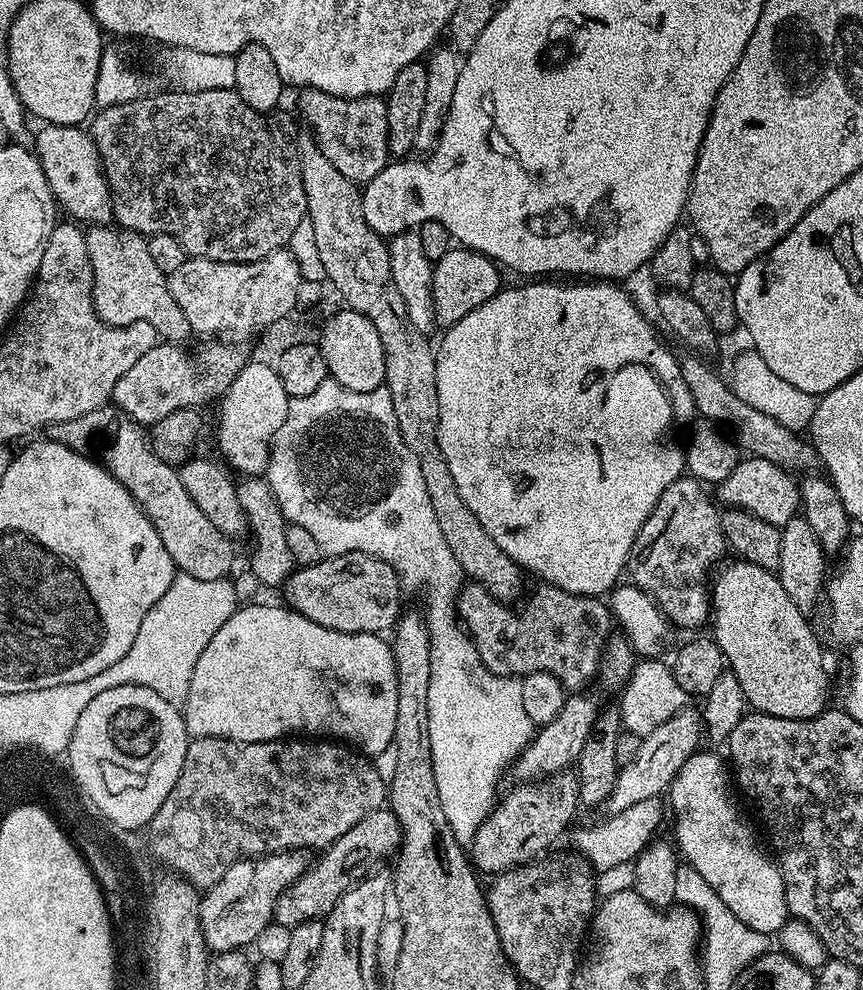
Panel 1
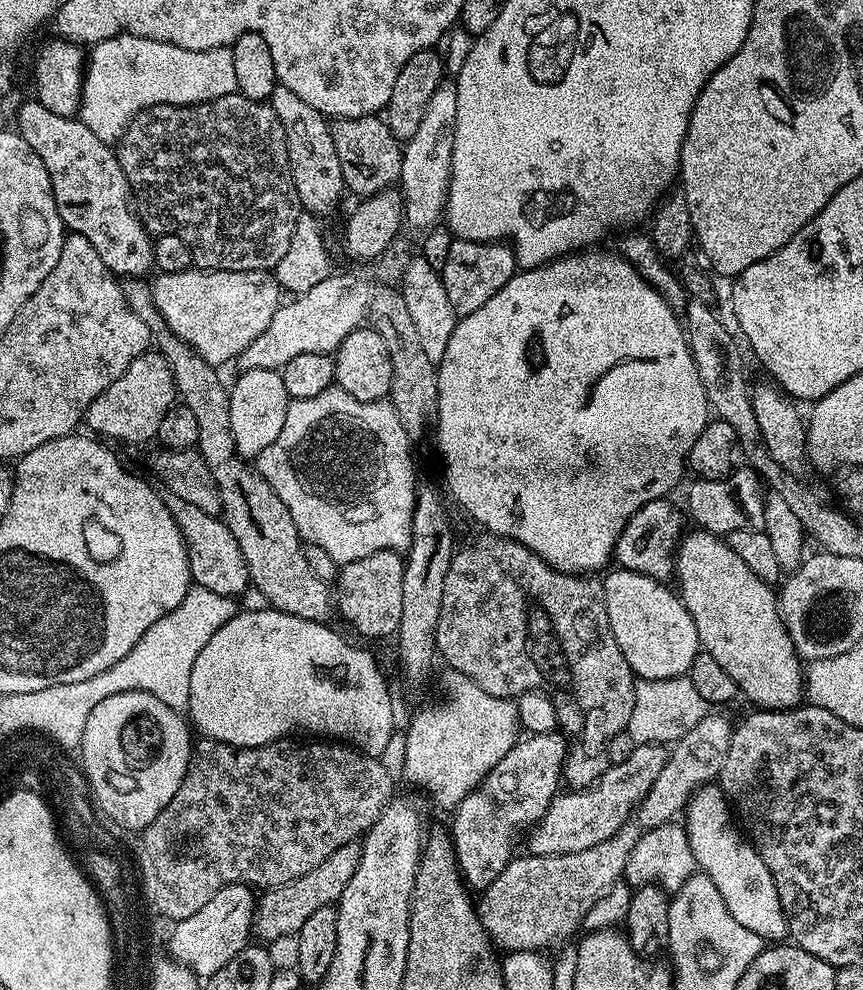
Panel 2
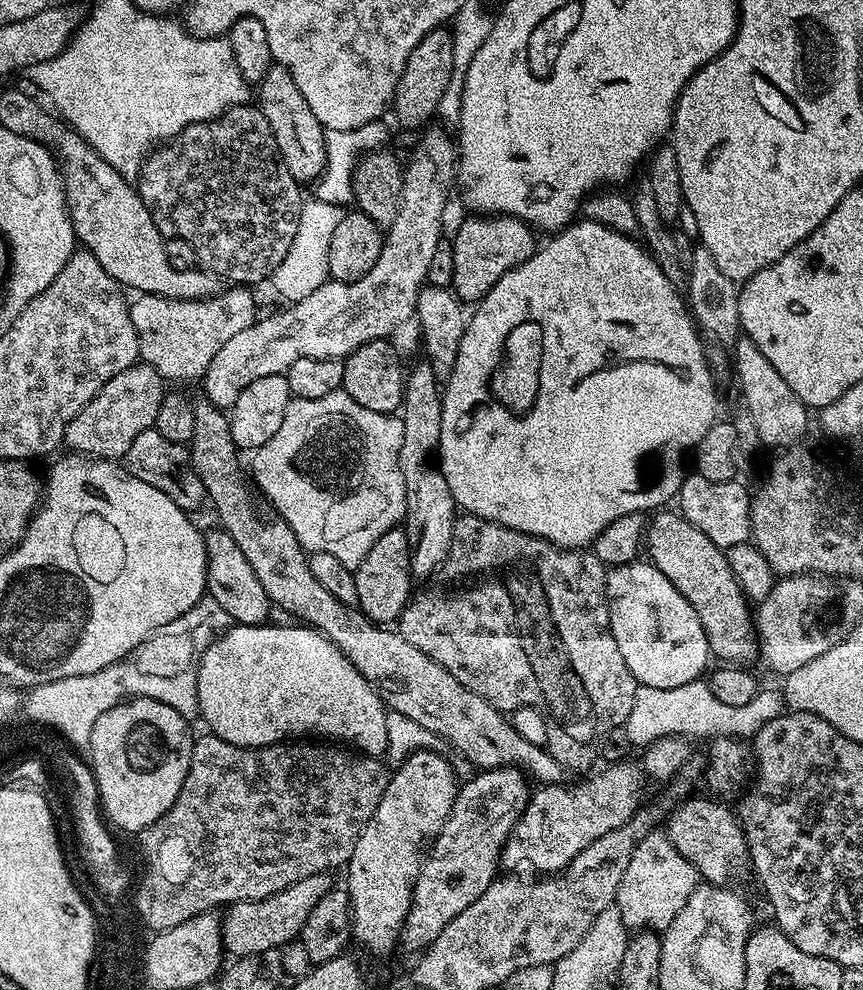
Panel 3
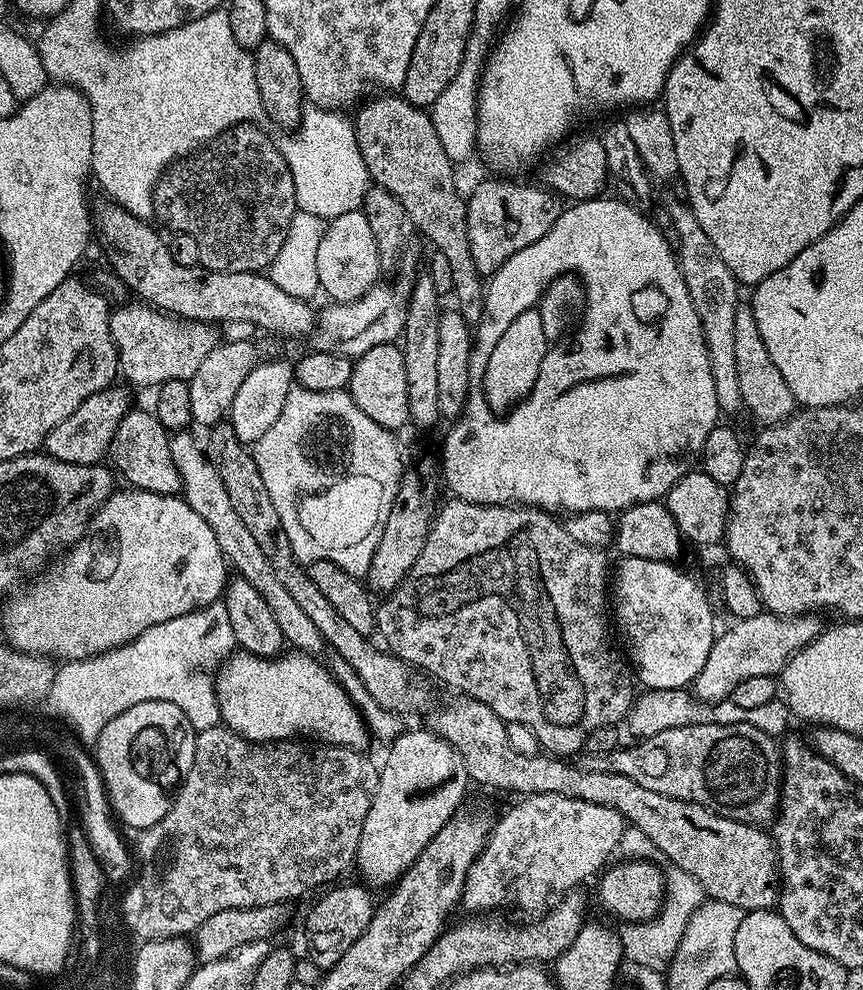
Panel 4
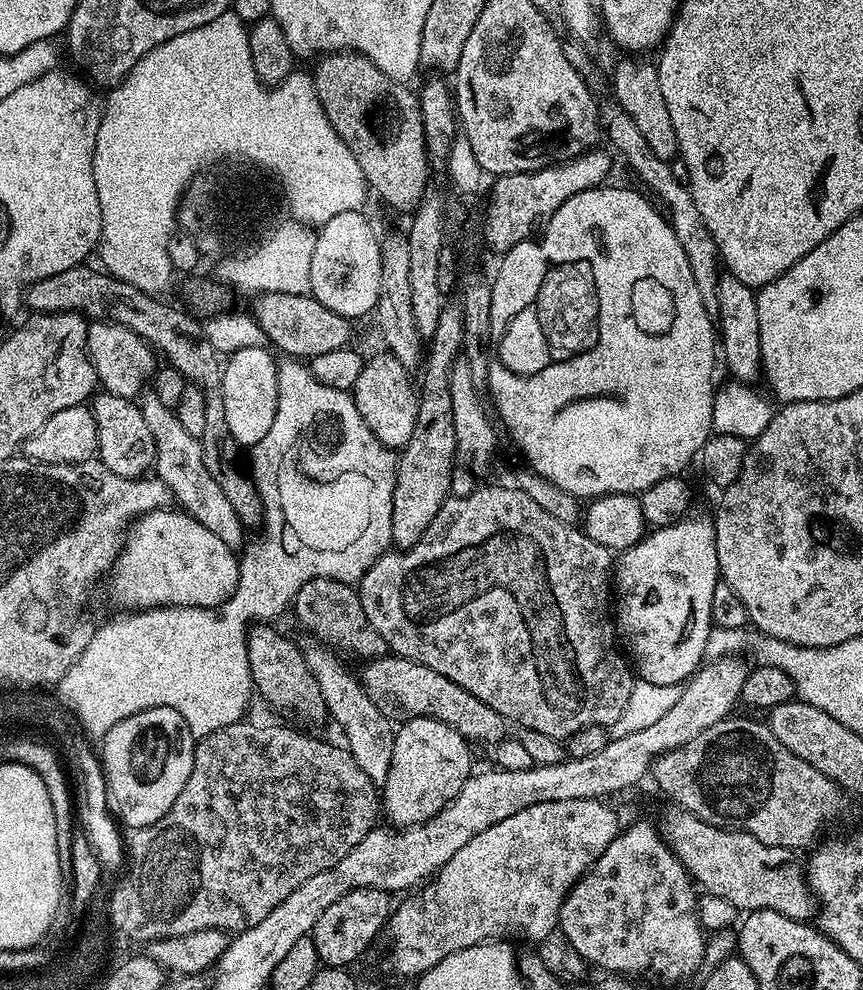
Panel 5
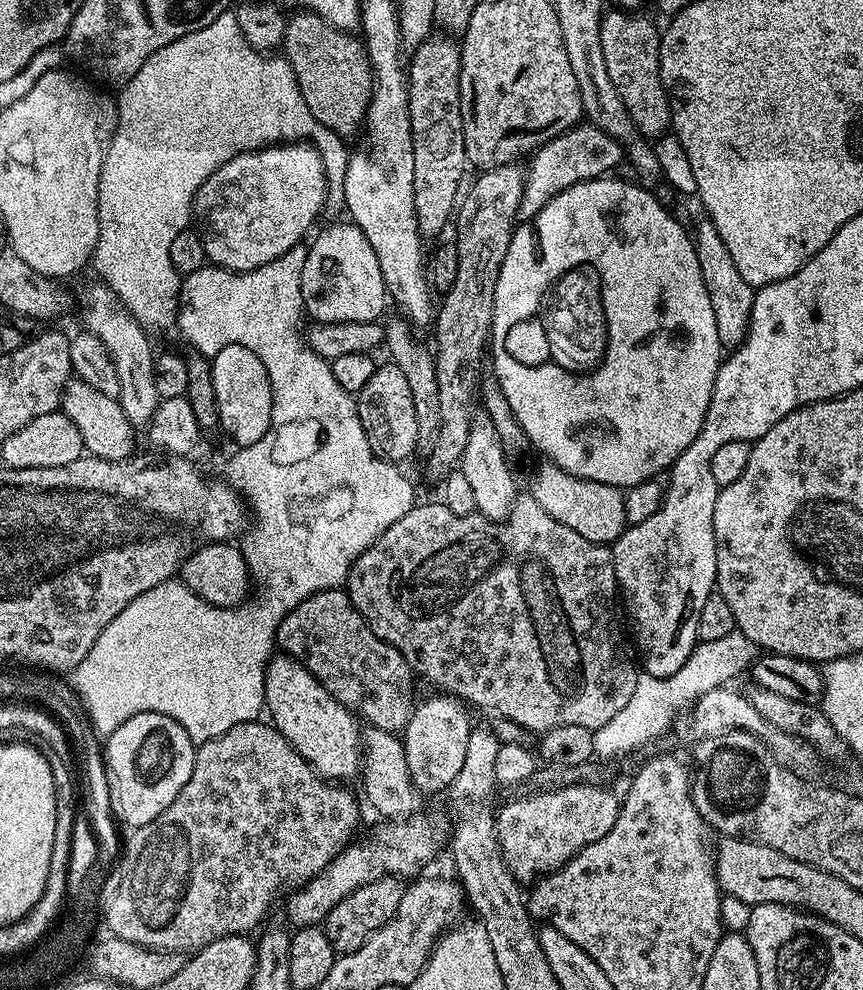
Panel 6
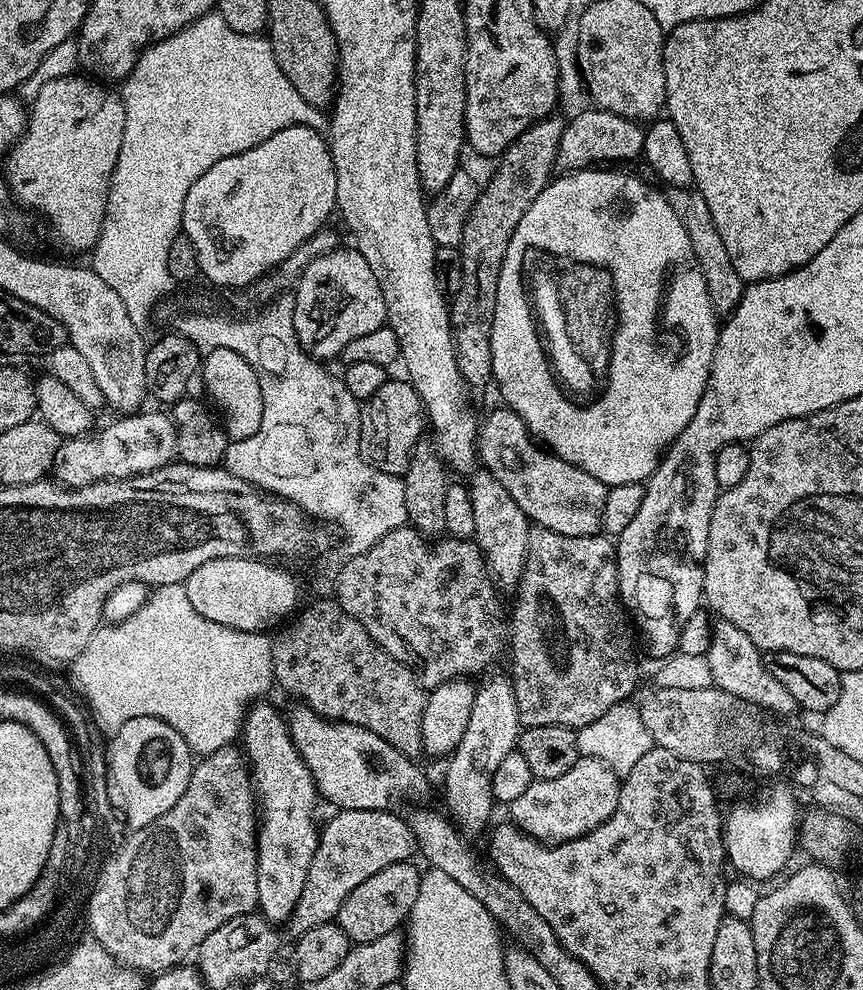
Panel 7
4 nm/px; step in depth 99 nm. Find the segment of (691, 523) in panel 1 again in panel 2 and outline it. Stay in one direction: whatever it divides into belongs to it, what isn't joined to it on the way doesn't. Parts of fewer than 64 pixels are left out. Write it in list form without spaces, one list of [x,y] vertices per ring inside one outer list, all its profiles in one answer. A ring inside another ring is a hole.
[[[661,498],[646,502],[629,518],[616,543],[614,560],[619,567],[661,582],[673,579],[674,561],[682,533],[685,531],[685,517],[682,512],[680,517],[679,510],[670,501],[671,499]]]

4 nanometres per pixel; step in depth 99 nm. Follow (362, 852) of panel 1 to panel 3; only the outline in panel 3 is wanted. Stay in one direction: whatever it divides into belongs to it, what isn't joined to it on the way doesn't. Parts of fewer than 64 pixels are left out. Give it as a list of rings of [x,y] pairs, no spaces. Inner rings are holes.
[[[327,872],[310,874],[310,878],[302,878],[302,882],[294,882],[294,886],[286,886],[286,890],[278,890],[278,894],[270,894],[261,900],[240,900],[227,909],[222,916],[224,933],[224,950],[229,957],[239,958],[250,954],[262,954],[262,950],[282,949],[285,944],[297,939],[306,926],[306,918],[310,918],[310,910],[318,906],[319,900],[334,886],[333,877]]]

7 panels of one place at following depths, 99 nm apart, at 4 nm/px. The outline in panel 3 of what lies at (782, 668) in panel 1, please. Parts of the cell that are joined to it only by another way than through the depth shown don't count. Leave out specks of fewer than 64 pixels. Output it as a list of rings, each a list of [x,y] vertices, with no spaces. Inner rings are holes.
[[[668,510],[657,511],[646,528],[646,552],[648,548],[652,555],[650,563],[662,570],[662,574],[674,582],[678,594],[694,606],[698,622],[702,622],[706,630],[709,653],[720,662],[748,662],[744,660],[755,657],[758,652],[754,612],[730,570],[725,549],[714,546],[714,542],[679,511],[664,511]]]

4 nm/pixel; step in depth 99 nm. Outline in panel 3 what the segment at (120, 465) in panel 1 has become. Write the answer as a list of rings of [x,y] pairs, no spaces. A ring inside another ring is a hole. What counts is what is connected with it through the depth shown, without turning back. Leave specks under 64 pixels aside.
[[[213,527],[212,533],[204,536],[206,558],[208,559],[208,586],[206,589],[209,597],[216,599],[216,604],[236,624],[262,624],[269,619],[268,608],[270,601],[266,590],[262,590],[262,582],[258,582],[258,574],[246,562],[246,554],[234,538],[223,528]]]

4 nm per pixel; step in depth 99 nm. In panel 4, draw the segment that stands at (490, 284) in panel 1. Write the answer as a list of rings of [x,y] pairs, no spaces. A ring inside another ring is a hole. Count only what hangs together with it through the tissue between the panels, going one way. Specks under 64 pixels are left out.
[[[512,178],[500,179],[504,180],[484,180],[466,196],[470,255],[474,258],[474,266],[485,278],[492,277],[518,250],[534,246],[534,242],[554,226],[562,211],[561,201],[547,187],[515,184],[508,180]]]

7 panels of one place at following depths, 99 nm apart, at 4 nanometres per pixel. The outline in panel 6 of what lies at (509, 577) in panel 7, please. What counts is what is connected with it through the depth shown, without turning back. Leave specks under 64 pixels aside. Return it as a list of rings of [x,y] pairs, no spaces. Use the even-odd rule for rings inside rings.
[[[482,410],[476,411],[470,422],[470,434],[466,438],[466,450],[462,450],[462,458],[458,462],[458,472],[466,478],[472,491],[472,502],[475,511],[487,520],[505,520],[510,514],[512,503],[516,501],[518,489],[512,477],[512,468],[508,465],[506,449],[502,446],[498,430],[494,430],[494,422],[490,414]]]

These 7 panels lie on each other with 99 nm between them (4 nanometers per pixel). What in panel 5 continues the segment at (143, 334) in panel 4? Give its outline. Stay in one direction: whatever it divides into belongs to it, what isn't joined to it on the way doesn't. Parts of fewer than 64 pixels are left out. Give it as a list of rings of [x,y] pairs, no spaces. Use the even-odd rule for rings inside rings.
[[[109,320],[89,323],[88,357],[96,371],[99,387],[127,400],[139,397],[158,367],[157,353],[147,340],[134,334],[134,330],[121,324],[111,324]]]

